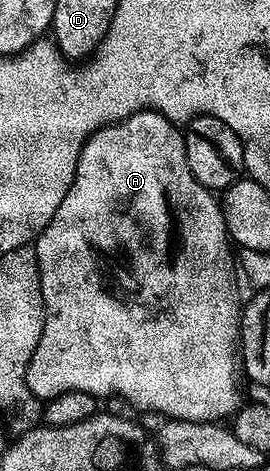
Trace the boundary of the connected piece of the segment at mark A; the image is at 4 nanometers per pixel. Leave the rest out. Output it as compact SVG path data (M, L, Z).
M142 110L139 114L134 114L131 118L126 118L122 122L115 122L113 126L105 126L103 130L96 131L91 138L86 139L84 148L78 157L76 172L64 200L60 200L60 208L56 208L56 216L48 220L46 227L38 234L36 241L32 246L36 260L38 261L38 275L40 276L40 292L42 293L42 303L46 309L44 316L44 332L40 336L40 344L36 344L36 352L32 352L32 360L28 364L26 373L26 383L30 389L31 395L35 399L49 400L58 398L68 392L84 392L95 396L113 396L123 398L131 407L139 406L142 410L151 410L154 414L166 414L167 419L177 420L180 422L212 422L217 423L219 420L226 420L239 409L238 402L238 374L240 378L240 297L238 294L237 280L239 275L234 272L234 258L230 255L232 243L226 233L224 216L219 199L215 197L206 187L201 186L192 176L188 168L188 156L186 155L186 139L183 131L175 123L170 122L163 114L157 114L155 110Z

